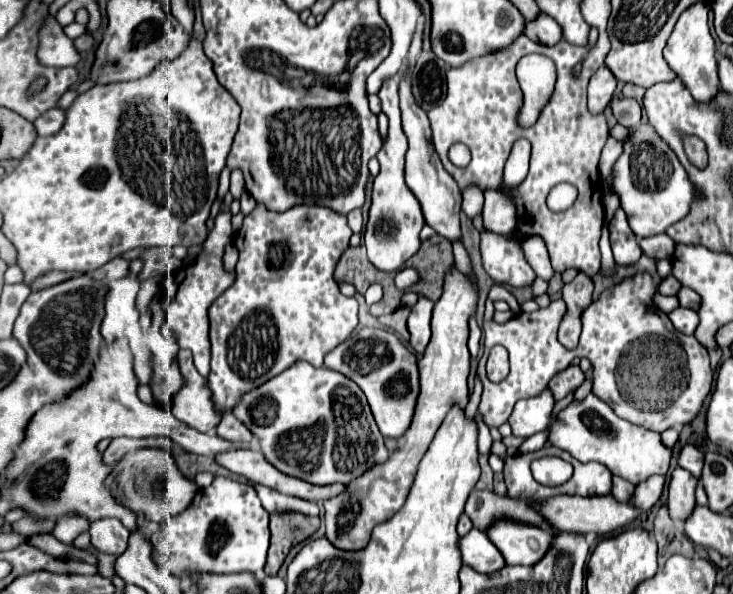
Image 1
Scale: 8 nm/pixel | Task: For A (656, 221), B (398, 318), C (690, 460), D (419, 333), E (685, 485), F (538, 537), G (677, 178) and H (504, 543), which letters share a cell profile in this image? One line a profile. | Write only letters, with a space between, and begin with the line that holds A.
A G
B
C
D
E
F H

